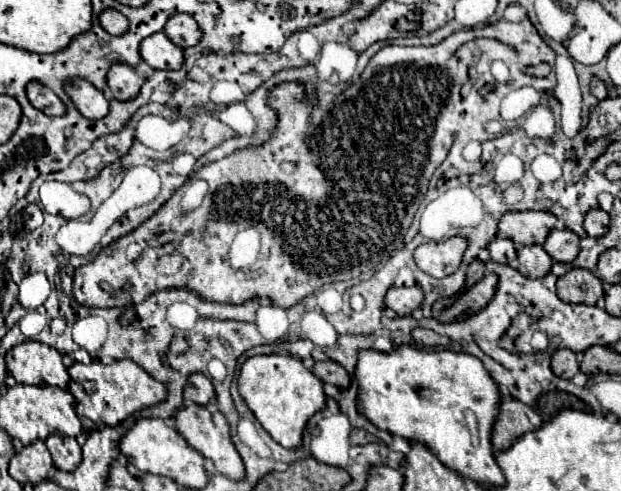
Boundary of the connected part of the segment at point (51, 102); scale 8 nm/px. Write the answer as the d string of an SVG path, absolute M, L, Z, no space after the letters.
M31 82L27 86L27 98L37 110L45 112L47 116L63 116L65 114L65 108L63 108L63 102L59 100L59 96L55 92L51 92L51 88L47 88L39 82Z

